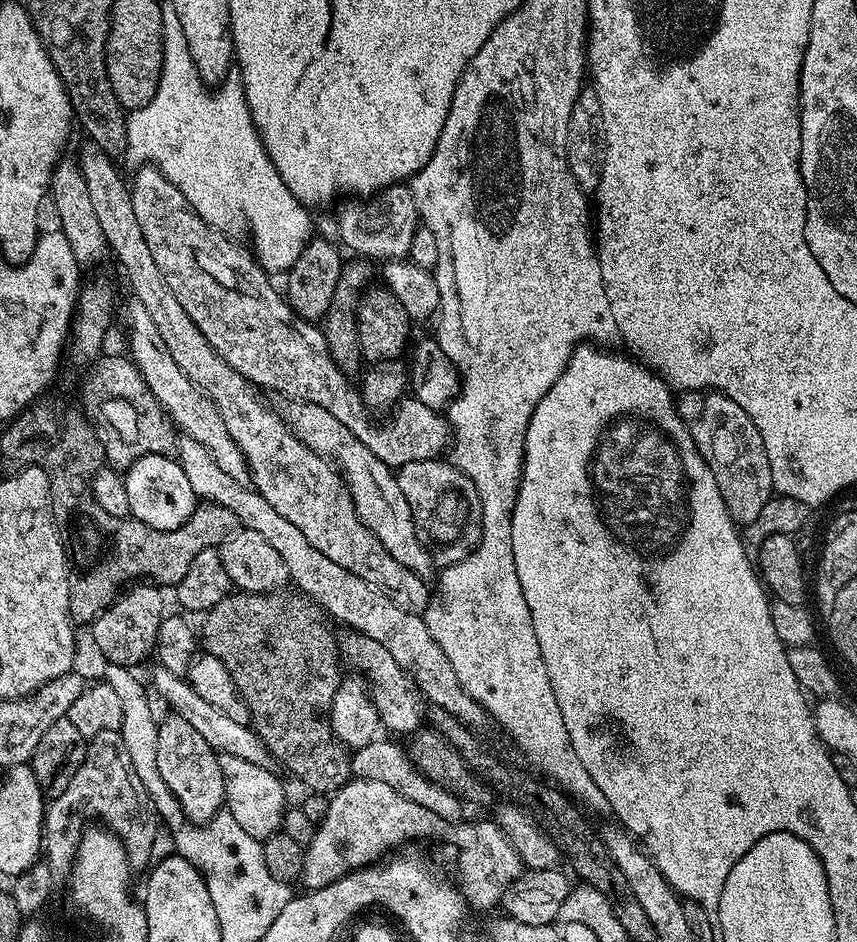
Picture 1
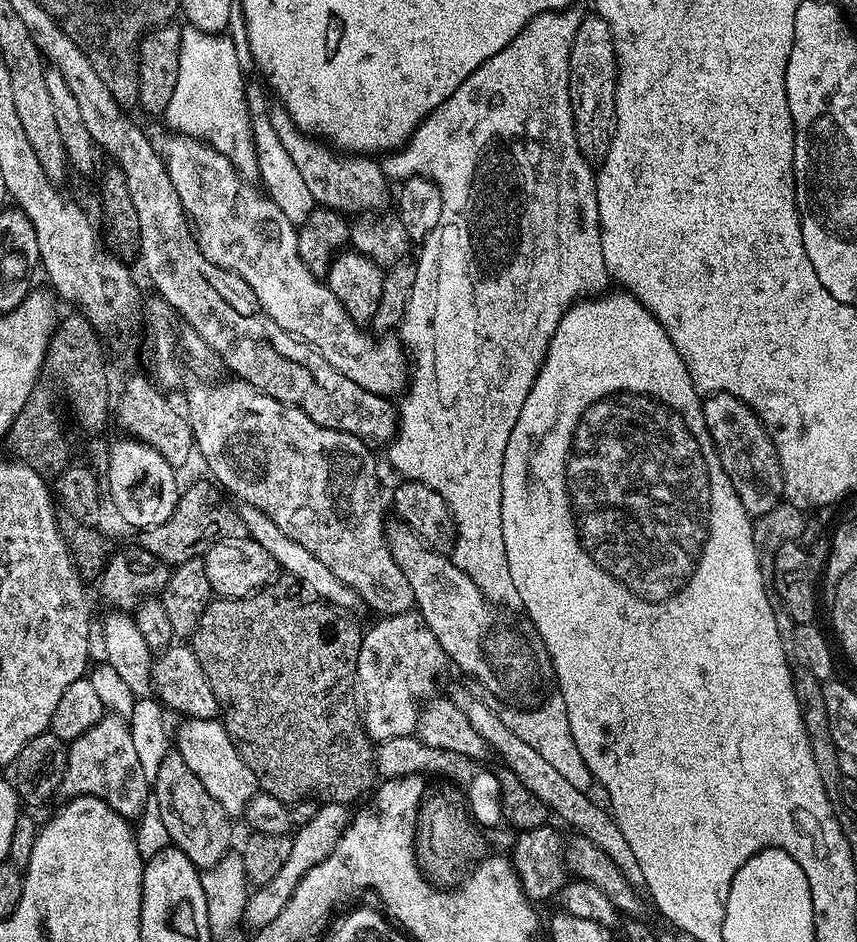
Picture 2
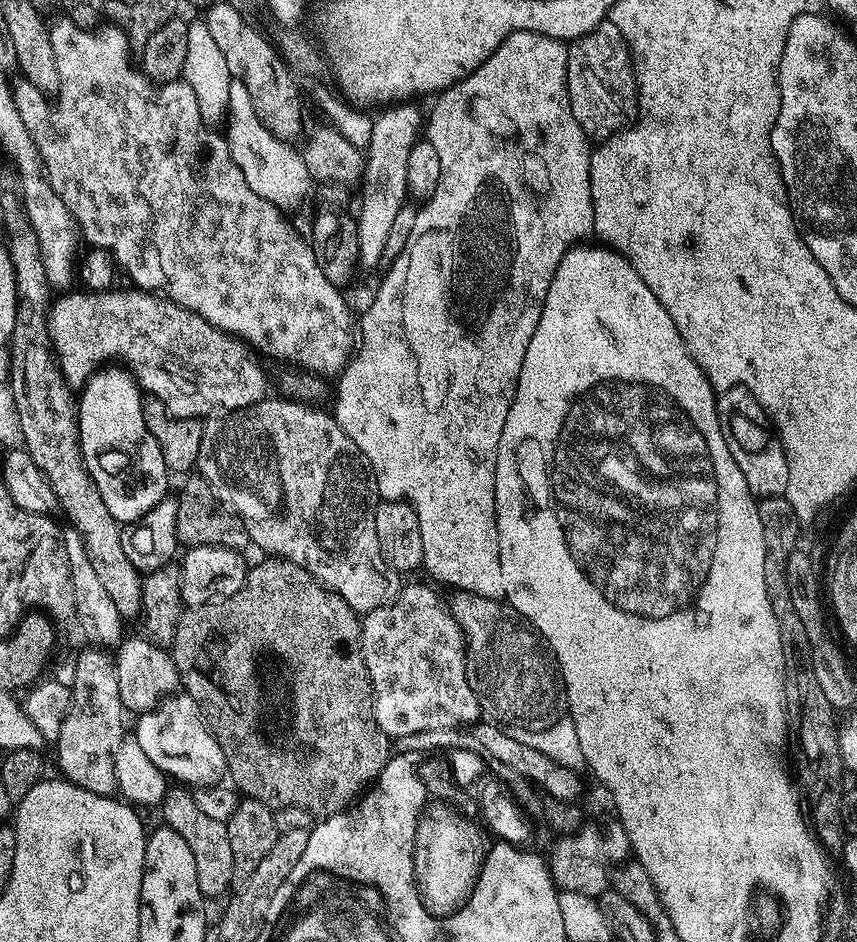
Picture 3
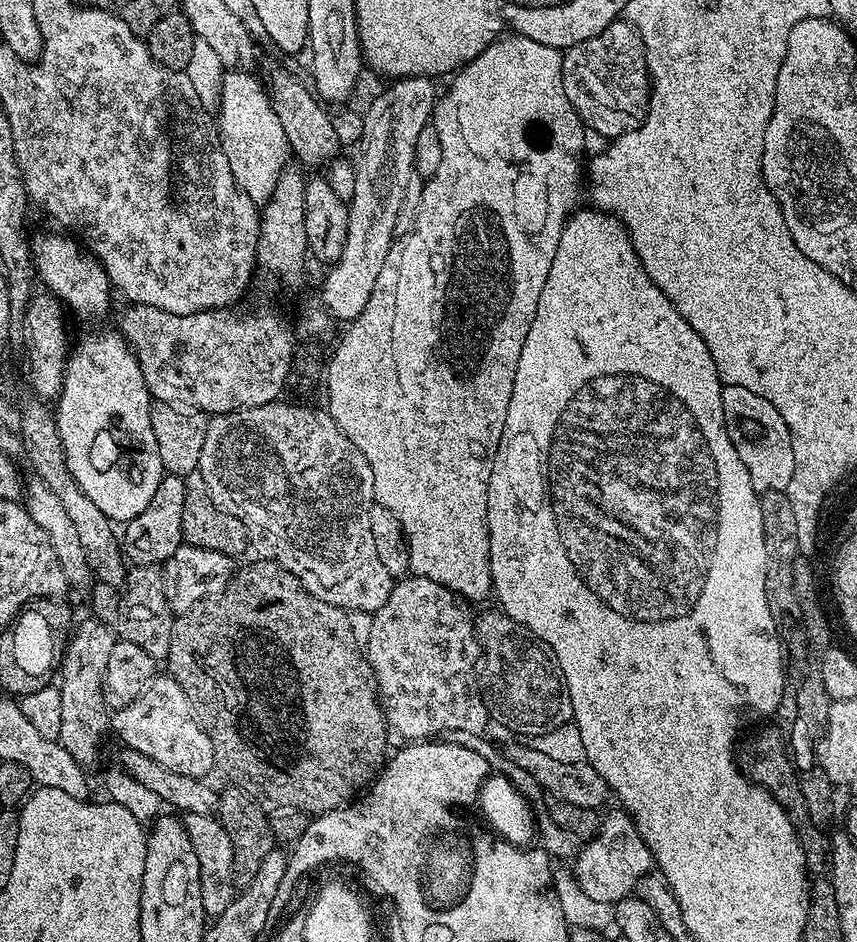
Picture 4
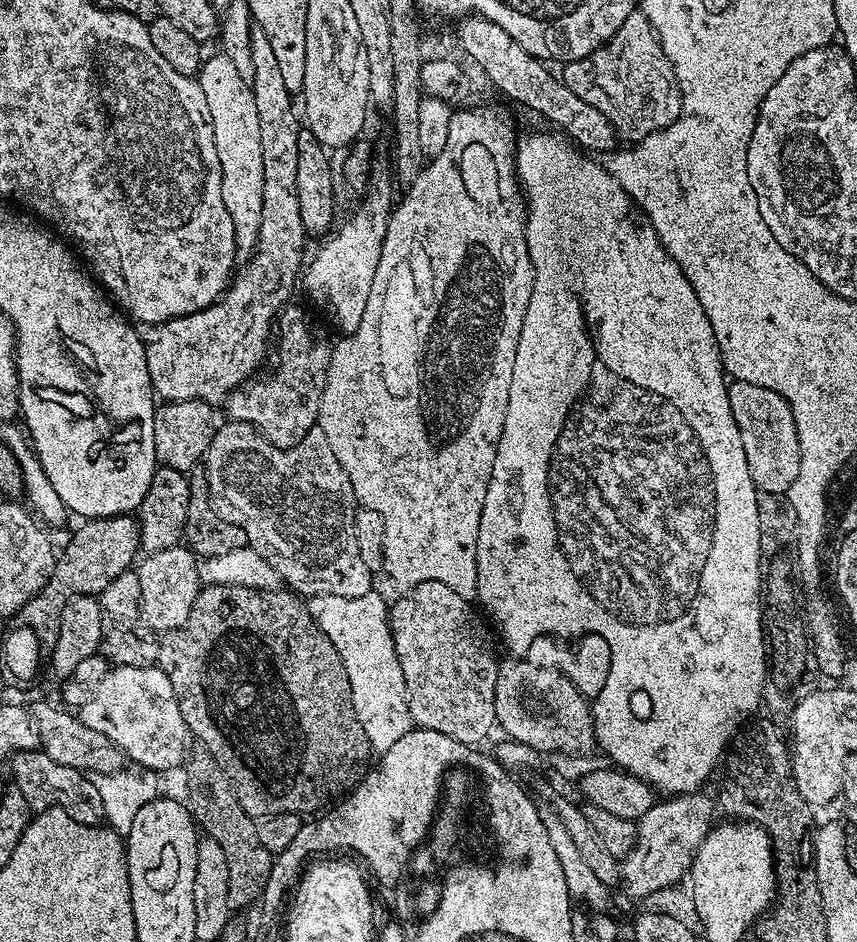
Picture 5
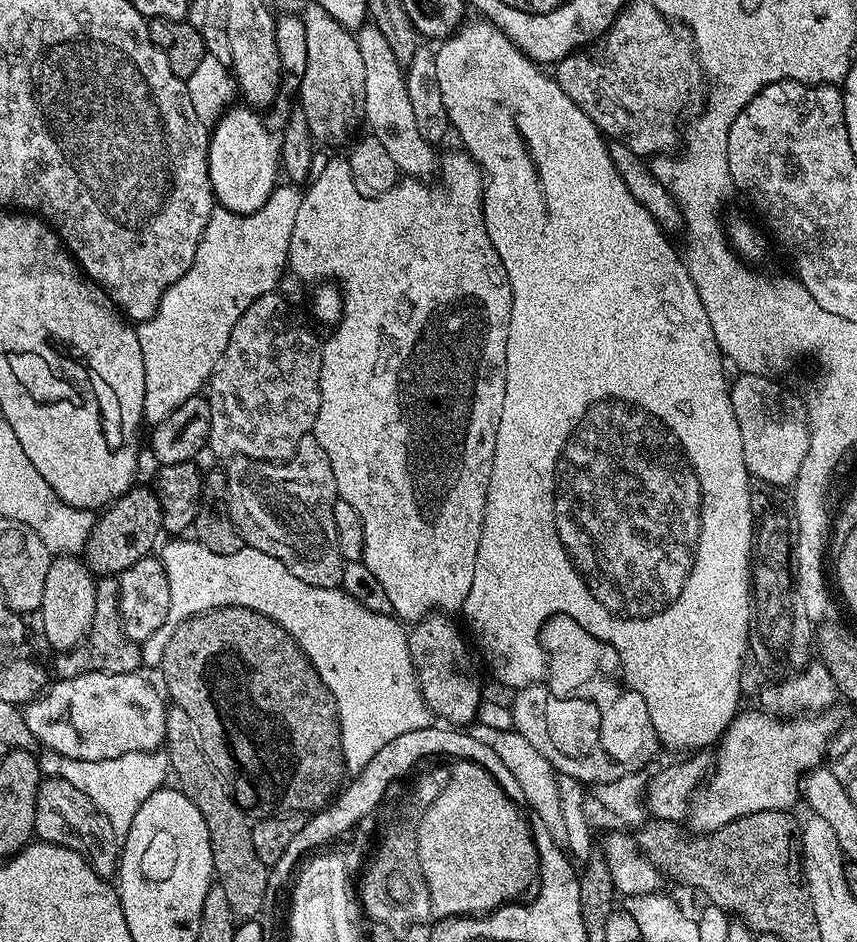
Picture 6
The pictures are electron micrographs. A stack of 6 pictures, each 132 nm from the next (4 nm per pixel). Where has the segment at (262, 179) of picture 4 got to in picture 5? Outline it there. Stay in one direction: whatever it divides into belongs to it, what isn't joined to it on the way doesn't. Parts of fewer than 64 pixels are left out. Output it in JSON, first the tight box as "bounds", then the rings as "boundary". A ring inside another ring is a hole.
{"bounds":[198,50,262,254],"boundary":[[[223,50],[201,63],[198,79],[202,94],[206,94],[214,146],[218,146],[218,162],[222,162],[222,202],[232,215],[237,249],[248,254],[256,246],[262,202],[262,142],[258,135],[258,109],[254,106],[252,85],[238,74],[234,62],[230,62]]]}

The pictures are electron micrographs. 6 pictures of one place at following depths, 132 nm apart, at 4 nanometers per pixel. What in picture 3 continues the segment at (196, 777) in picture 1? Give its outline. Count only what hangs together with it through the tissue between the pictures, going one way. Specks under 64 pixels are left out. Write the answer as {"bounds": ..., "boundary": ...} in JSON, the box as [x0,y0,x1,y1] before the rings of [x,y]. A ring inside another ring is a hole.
{"bounds":[163,786,234,898],"boundary":[[[172,786],[164,793],[163,823],[172,828],[182,838],[186,838],[186,846],[194,854],[194,866],[198,866],[198,890],[205,898],[220,896],[228,887],[234,884],[234,853],[230,850],[230,834],[228,825],[222,821],[214,821],[202,812],[194,795],[187,787]]]}

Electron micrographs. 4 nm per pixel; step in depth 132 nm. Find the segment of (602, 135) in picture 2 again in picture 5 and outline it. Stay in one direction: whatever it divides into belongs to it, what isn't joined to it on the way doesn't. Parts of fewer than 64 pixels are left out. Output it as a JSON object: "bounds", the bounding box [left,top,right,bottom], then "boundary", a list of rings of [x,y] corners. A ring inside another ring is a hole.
{"bounds":[562,10,680,142],"boundary":[[[637,10],[598,50],[586,58],[567,61],[562,79],[583,101],[609,119],[625,141],[639,142],[662,131],[680,117],[680,83],[662,50],[662,42],[650,26],[650,18]]]}

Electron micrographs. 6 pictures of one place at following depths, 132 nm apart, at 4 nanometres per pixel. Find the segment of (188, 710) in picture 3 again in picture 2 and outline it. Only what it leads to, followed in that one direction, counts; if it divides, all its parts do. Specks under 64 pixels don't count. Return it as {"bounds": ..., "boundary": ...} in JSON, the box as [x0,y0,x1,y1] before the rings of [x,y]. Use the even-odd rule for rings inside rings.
{"bounds":[174,718,258,818],"boundary":[[[191,718],[183,721],[184,725],[174,732],[174,748],[179,752],[182,762],[190,766],[194,774],[198,774],[198,782],[210,790],[210,798],[226,810],[229,818],[236,818],[243,813],[247,803],[253,795],[258,792],[256,776],[242,762],[234,742],[228,736],[227,730],[219,719],[215,720],[194,720]]]}

